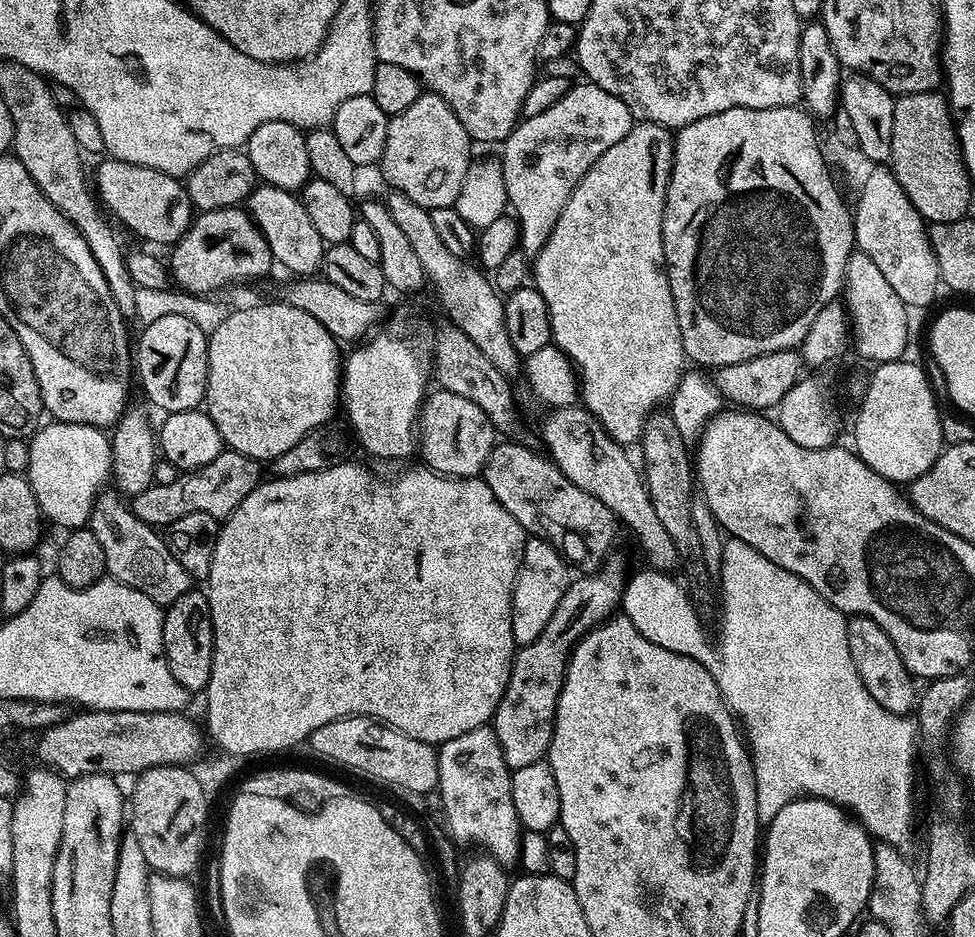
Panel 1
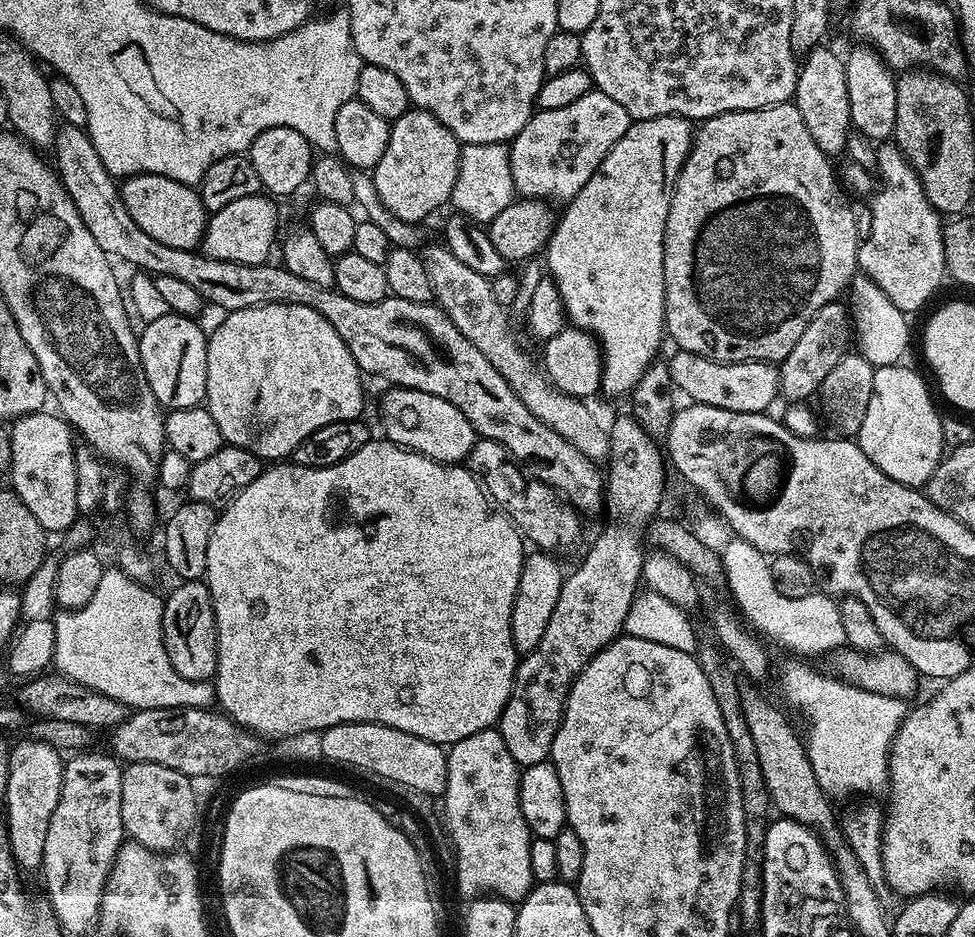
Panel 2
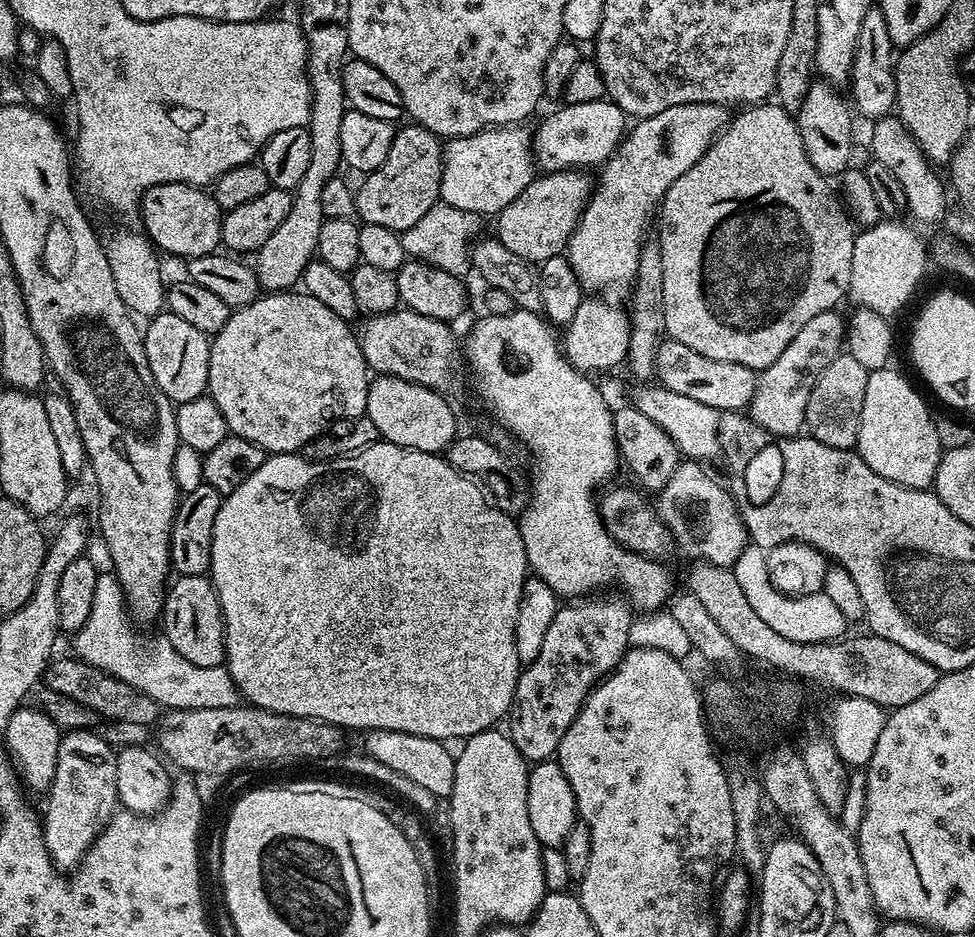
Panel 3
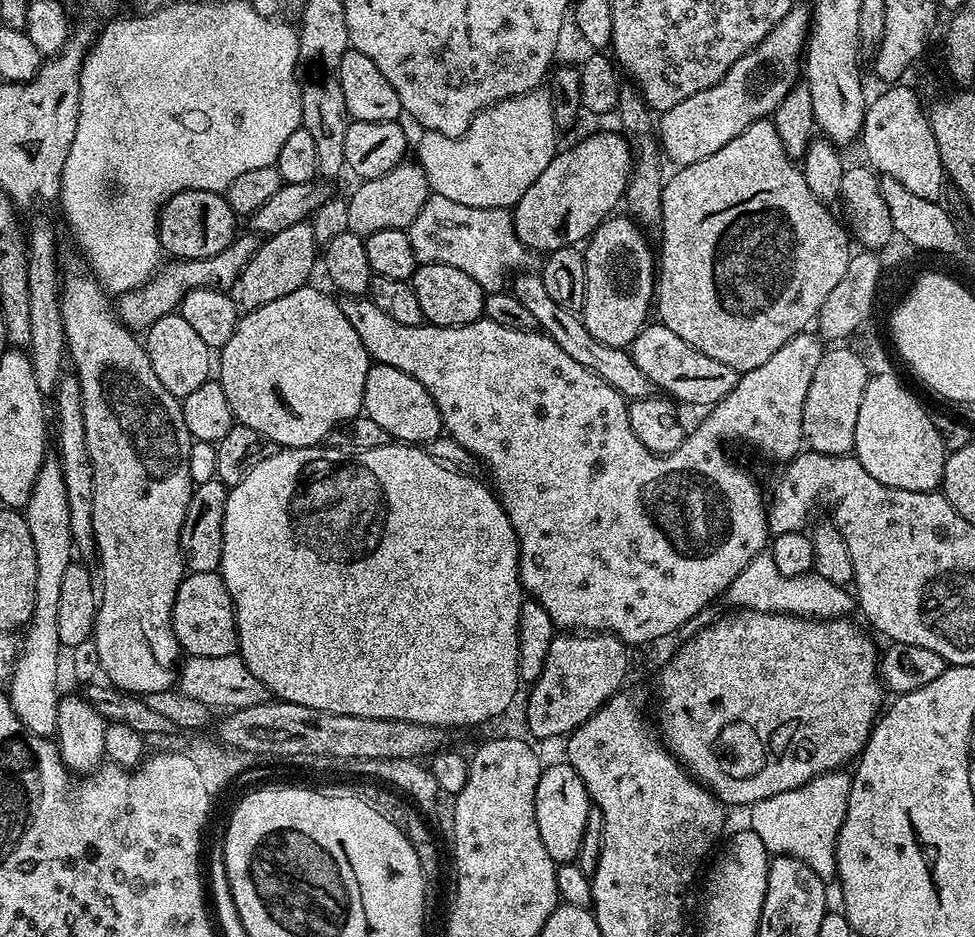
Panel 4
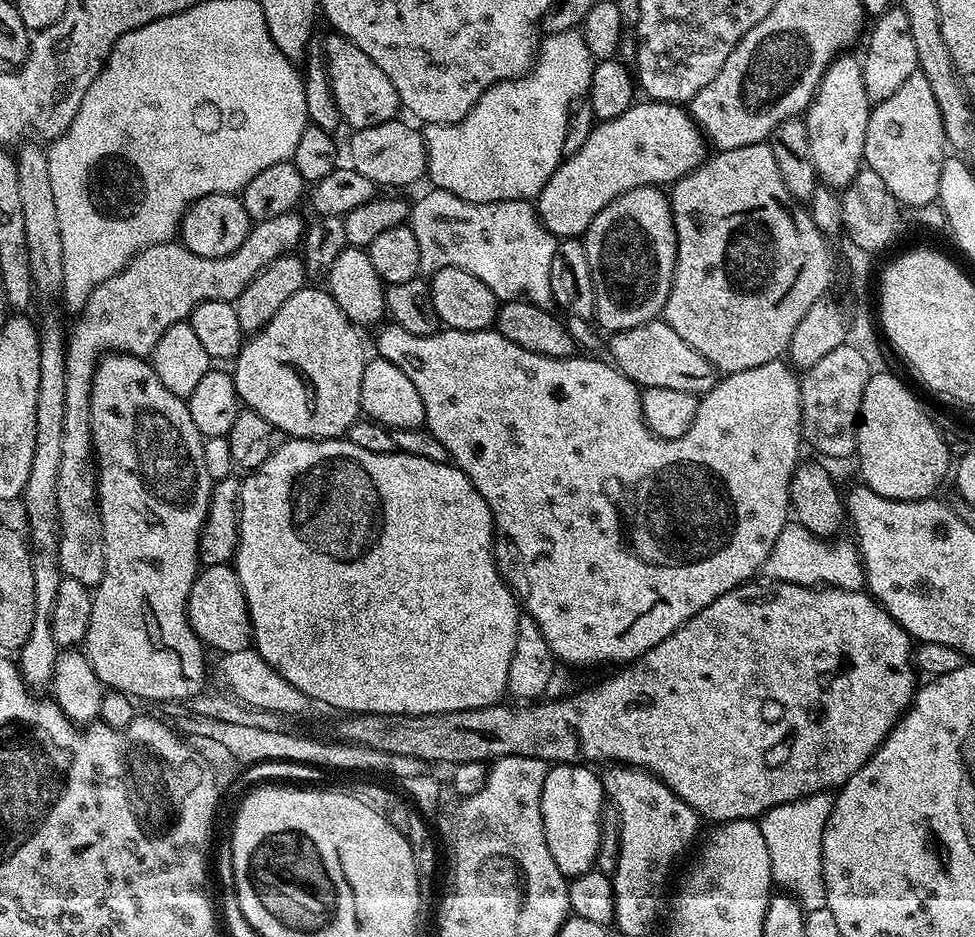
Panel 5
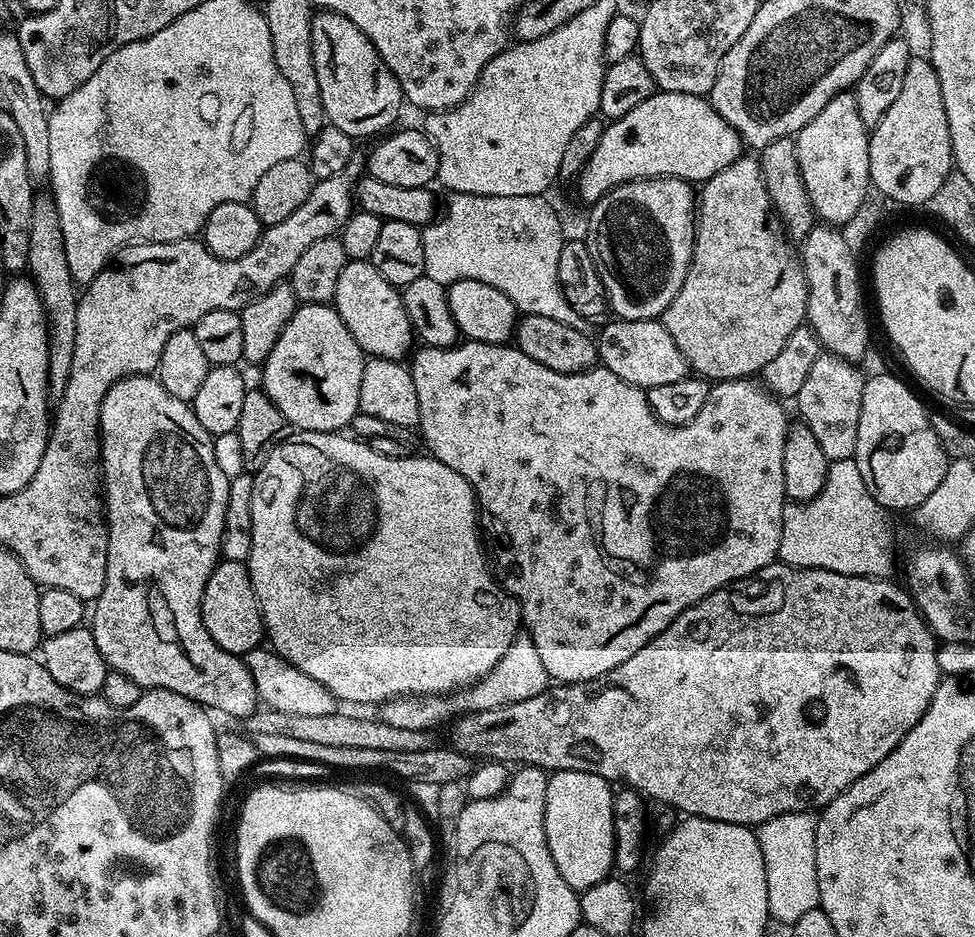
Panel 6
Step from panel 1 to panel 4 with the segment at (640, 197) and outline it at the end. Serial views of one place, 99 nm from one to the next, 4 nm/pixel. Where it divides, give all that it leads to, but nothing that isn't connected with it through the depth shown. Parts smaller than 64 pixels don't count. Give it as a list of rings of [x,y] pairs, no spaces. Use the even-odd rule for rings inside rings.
[[[793,6],[714,86],[678,102],[670,110],[662,113],[658,120],[658,139],[663,155],[673,160],[673,165],[693,164],[714,150],[722,150],[726,142],[738,138],[750,126],[759,120],[767,120],[777,106],[795,88],[802,76],[802,57],[806,51],[806,41],[810,31],[809,9]]]

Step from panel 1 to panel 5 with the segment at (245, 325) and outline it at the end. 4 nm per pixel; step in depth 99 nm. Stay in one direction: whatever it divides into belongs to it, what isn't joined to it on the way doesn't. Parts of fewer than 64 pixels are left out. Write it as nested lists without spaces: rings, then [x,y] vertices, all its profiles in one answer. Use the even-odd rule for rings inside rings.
[[[305,286],[298,294],[290,294],[278,314],[266,322],[261,332],[249,335],[231,365],[232,381],[240,403],[254,414],[262,414],[277,433],[301,440],[340,438],[361,415],[362,370],[366,363],[361,329],[352,323],[323,287]]]

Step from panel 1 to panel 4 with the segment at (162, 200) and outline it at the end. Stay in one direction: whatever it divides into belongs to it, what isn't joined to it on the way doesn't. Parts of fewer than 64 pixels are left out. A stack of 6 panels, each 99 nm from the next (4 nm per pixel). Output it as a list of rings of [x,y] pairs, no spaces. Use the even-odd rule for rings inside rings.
[[[182,190],[174,194],[160,207],[158,238],[161,249],[177,260],[210,258],[226,246],[230,246],[238,235],[238,217],[228,205],[227,195],[210,190]]]

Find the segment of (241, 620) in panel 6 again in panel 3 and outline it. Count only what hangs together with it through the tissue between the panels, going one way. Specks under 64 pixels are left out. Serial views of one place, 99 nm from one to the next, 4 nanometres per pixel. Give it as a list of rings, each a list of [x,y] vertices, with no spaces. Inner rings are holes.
[[[177,575],[171,581],[164,598],[163,620],[162,634],[170,646],[174,646],[174,650],[186,658],[186,662],[194,662],[194,666],[224,664],[224,615],[216,587],[207,575]]]

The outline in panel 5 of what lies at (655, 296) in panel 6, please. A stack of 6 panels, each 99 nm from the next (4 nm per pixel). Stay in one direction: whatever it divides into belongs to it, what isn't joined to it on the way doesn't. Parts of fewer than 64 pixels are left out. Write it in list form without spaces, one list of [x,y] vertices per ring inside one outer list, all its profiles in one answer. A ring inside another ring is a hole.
[[[663,187],[635,188],[614,198],[614,202],[590,222],[582,243],[592,285],[596,288],[594,320],[605,333],[615,334],[648,324],[663,313],[678,255],[674,209]]]

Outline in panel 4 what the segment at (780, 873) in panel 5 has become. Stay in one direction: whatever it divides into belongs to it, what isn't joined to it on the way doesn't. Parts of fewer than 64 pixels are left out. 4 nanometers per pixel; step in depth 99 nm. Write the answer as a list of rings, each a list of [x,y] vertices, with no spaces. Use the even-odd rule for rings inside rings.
[[[837,770],[835,772],[824,772],[820,776],[814,777],[810,782],[806,782],[802,786],[798,786],[794,790],[786,790],[782,794],[774,794],[765,800],[759,800],[758,803],[751,805],[748,816],[750,830],[754,834],[758,834],[758,838],[762,838],[762,846],[766,846],[766,850],[773,856],[789,856],[790,858],[798,858],[806,866],[810,866],[810,870],[814,870],[814,874],[818,874],[821,880],[828,882],[836,876],[836,839],[842,830],[842,822],[846,818],[846,806],[850,802],[850,786],[852,785],[851,775],[847,771]]]

